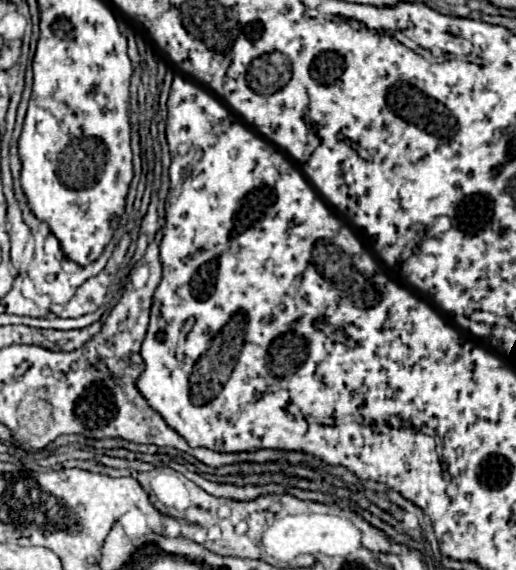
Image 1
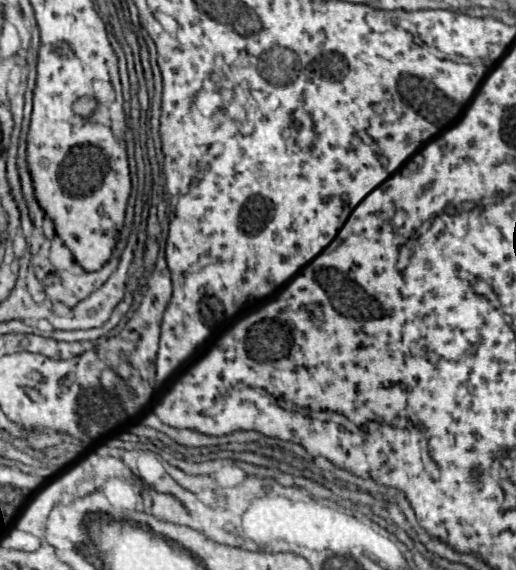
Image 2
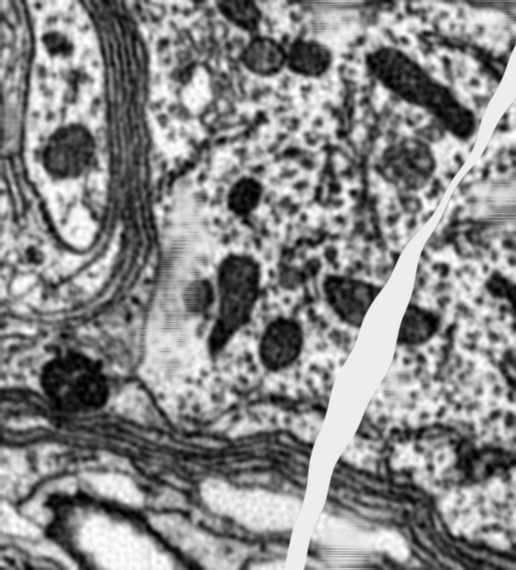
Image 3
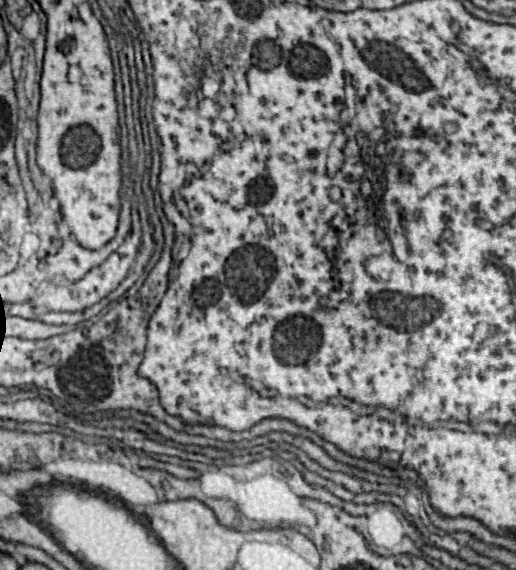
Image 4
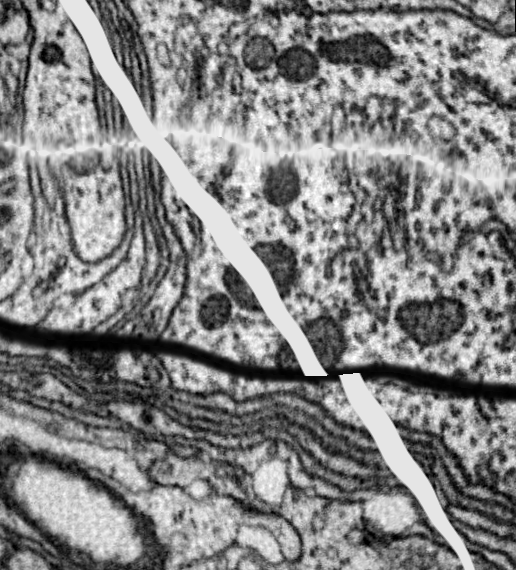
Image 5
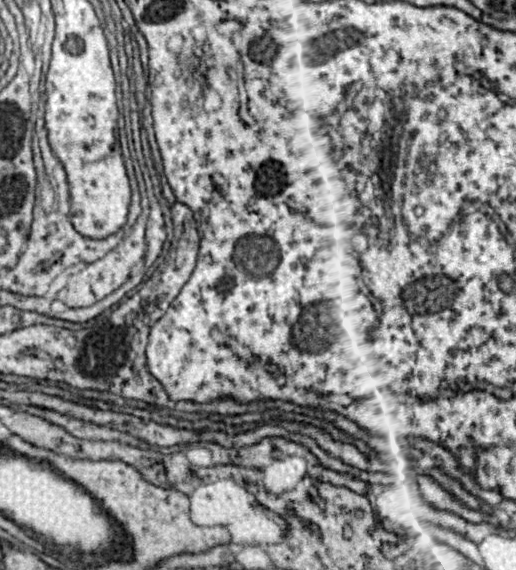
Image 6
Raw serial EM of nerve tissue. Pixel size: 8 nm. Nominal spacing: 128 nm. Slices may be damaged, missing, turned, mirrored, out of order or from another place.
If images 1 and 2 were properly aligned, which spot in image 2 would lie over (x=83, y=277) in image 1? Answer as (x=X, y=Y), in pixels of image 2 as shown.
(x=86, y=291)

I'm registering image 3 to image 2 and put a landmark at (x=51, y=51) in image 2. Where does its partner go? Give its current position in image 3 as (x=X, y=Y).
(x=37, y=42)

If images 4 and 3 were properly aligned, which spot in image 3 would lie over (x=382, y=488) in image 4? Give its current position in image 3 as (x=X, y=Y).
(x=394, y=494)

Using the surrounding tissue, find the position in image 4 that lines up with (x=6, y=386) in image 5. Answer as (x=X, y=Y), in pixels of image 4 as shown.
(x=3, y=404)

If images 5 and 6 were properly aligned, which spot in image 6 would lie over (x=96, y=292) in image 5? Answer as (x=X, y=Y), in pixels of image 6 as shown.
(x=98, y=272)

